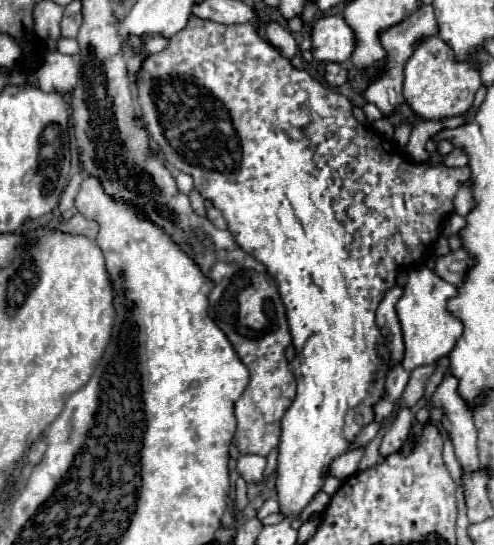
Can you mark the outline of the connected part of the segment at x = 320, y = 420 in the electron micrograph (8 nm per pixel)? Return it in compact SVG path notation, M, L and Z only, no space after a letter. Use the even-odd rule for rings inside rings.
M196 16L188 18L188 24L182 32L172 36L168 40L168 46L148 56L142 62L142 68L136 78L138 88L138 104L142 110L142 122L146 124L146 130L154 138L158 150L164 154L166 162L192 176L194 188L200 192L202 198L208 198L218 210L222 210L228 230L232 232L234 240L240 244L244 252L260 260L268 274L276 280L280 298L286 306L286 318L290 324L292 344L296 348L296 358L292 362L292 374L298 382L298 392L292 402L292 406L282 416L282 434L280 434L280 446L278 446L278 468L276 468L276 496L280 504L280 514L284 516L298 516L308 502L318 494L324 486L324 480L328 478L328 470L334 458L348 452L350 444L358 436L358 432L374 420L374 406L384 398L384 380L390 368L390 350L382 340L382 334L376 326L376 308L384 294L396 284L396 274L404 268L410 268L414 264L420 264L426 254L430 252L432 244L436 244L440 234L440 222L454 212L454 196L460 186L472 186L470 168L448 168L444 164L412 164L400 158L396 152L392 152L390 144L380 138L374 130L364 128L352 114L352 104L346 96L334 92L332 88L316 82L306 70L296 70L290 60L286 60L274 46L264 42L256 26L246 24L218 24L212 20L198 20Z

